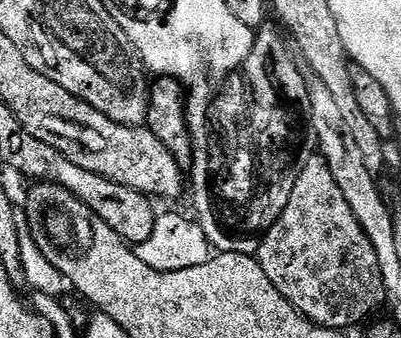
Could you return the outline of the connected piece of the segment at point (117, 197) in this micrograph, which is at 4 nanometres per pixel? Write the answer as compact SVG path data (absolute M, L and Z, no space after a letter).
M58 155L50 157L50 165L46 165L45 159L42 158L38 161L38 165L34 165L34 172L29 176L38 179L41 173L50 173L46 180L50 183L56 177L62 177L58 185L73 193L79 201L83 201L101 221L113 225L118 237L121 237L123 241L134 247L144 243L152 234L156 218L156 210L154 211L153 207L150 206L153 205L151 198L144 193L137 193L134 189L129 189L123 185L114 186L112 182L106 181L103 177L98 177L94 173L84 171L80 167L74 166L73 169L70 169L71 165L73 164L67 157L62 161L58 161Z

